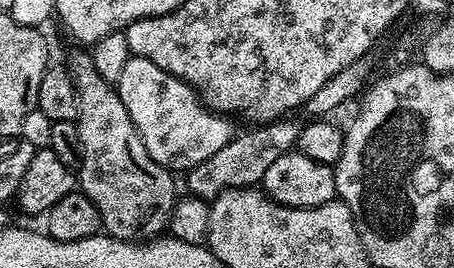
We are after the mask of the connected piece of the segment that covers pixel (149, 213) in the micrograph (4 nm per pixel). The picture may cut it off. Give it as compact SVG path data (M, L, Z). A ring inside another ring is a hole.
M93 52L74 53L68 60L70 78L78 96L78 120L82 144L82 163L76 169L81 192L88 195L100 211L103 230L122 240L148 239L161 234L177 198L175 174L165 169L144 147L144 139L120 103L117 88L96 69Z

